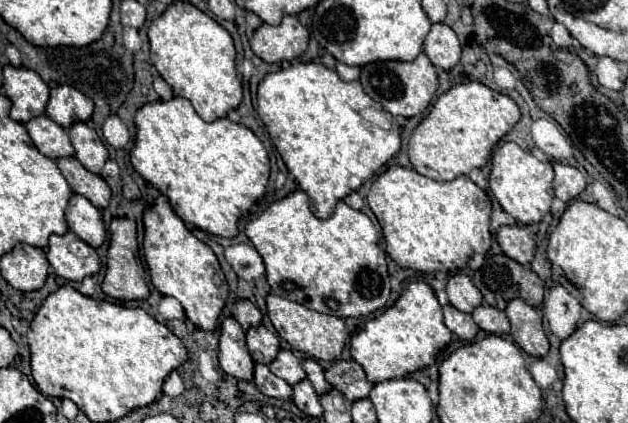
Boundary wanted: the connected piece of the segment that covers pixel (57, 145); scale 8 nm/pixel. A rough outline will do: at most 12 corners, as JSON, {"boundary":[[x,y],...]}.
{"boundary":[[47,115],[25,123],[35,147],[51,159],[75,153],[67,129]]}

